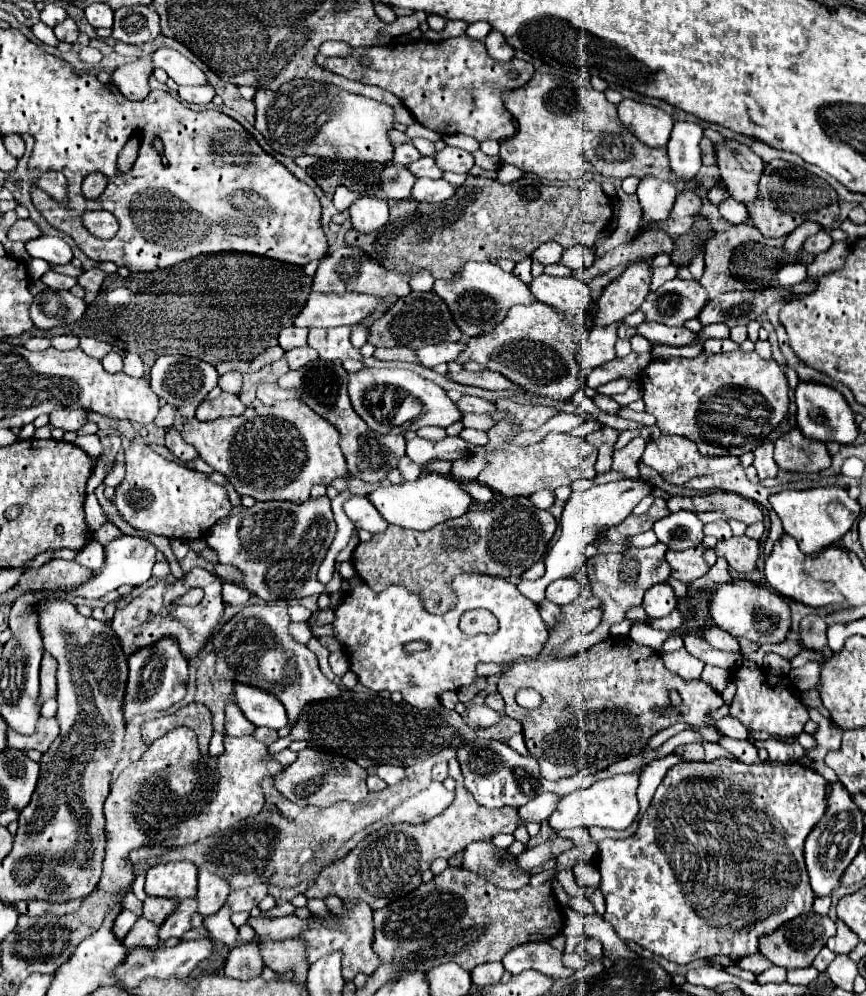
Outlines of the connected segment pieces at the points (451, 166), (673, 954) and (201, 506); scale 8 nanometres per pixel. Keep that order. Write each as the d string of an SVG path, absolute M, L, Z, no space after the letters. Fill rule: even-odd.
M445 146L441 152L435 154L435 162L437 166L445 172L457 172L457 174L469 174L469 170L475 164L475 158L471 152L465 152L461 148L453 148L453 146Z
M719 758L713 762L683 762L673 766L663 782L657 786L655 796L651 800L651 806L643 814L639 828L633 836L615 840L615 838L605 838L599 840L599 860L597 868L601 872L601 892L605 894L607 910L603 918L615 928L617 936L623 942L635 942L647 950L651 950L657 956L663 956L671 962L677 964L689 964L695 960L705 960L711 956L747 956L757 952L757 938L773 932L787 920L793 920L795 916L811 912L813 898L815 894L811 892L809 880L807 880L807 870L805 870L805 860L803 860L803 842L811 828L823 818L827 812L827 780L813 772L807 766L801 766L797 762L791 764L743 764L739 760L729 760L729 758ZM731 780L743 780L743 788L731 784Z
M131 444L125 450L125 464L127 476L115 488L115 498L111 502L123 520L135 530L167 538L197 540L233 508L223 486L209 482L207 476L197 470L187 470L159 456L147 444Z

